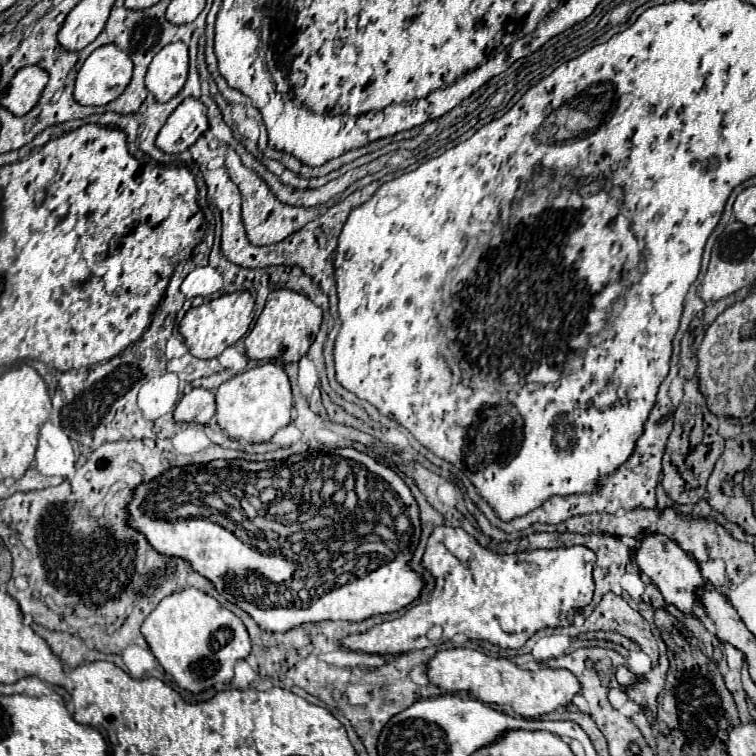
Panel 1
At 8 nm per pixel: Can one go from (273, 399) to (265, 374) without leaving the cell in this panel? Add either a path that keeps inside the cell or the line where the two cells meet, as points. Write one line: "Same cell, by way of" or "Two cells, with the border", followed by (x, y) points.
Same cell, by way of (270, 387)

